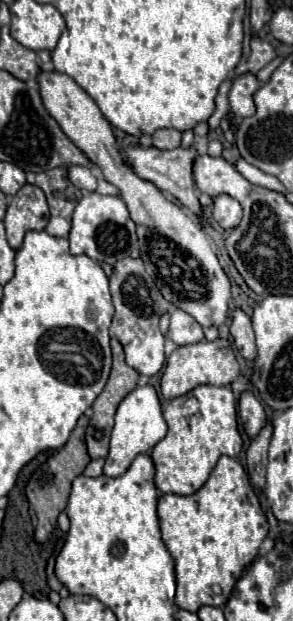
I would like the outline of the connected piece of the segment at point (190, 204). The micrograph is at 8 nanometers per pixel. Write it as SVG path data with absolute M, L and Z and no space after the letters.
M126 147L122 149L124 151L124 157L126 161L132 165L132 169L146 181L154 183L156 187L160 187L164 193L176 197L184 209L190 213L190 215L196 215L202 223L208 225L206 217L204 217L204 207L200 205L198 197L196 197L196 189L194 189L194 181L192 181L192 163L194 159L198 157L198 151L194 147L176 147L176 149L156 149L156 147Z

